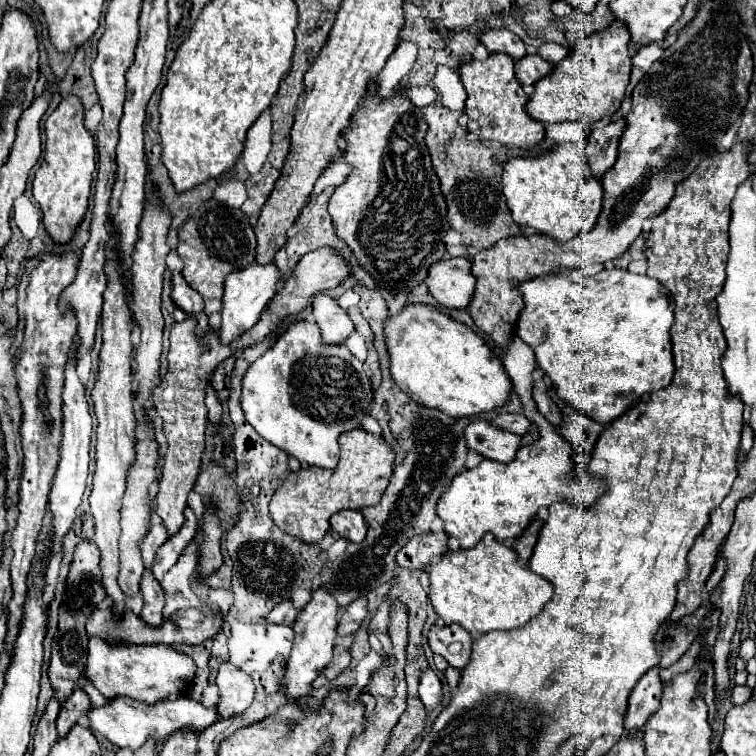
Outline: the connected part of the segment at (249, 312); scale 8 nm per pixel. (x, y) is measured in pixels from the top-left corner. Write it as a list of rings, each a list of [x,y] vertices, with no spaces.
[[[253,262],[247,268],[227,276],[227,280],[225,280],[225,296],[223,296],[223,310],[221,310],[223,324],[221,324],[221,330],[219,330],[221,344],[231,344],[233,340],[241,338],[243,332],[251,330],[259,322],[259,318],[265,312],[267,304],[275,296],[277,282],[279,282],[279,270],[277,270],[275,264],[259,266],[259,264]]]

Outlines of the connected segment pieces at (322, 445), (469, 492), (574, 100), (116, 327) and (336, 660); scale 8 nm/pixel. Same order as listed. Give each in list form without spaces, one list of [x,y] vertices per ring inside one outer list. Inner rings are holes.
[[[327,294],[313,298],[315,322],[293,322],[243,376],[241,408],[245,420],[267,442],[295,456],[301,464],[335,468],[339,434],[359,428],[371,404],[371,380],[343,342],[353,334],[349,314]],[[321,328],[321,334],[319,334]],[[325,342],[329,344],[325,344]]]
[[[513,336],[511,346],[505,350],[503,364],[509,378],[513,380],[515,392],[523,400],[523,414],[537,426],[543,426],[541,438],[529,446],[521,446],[515,460],[509,464],[483,460],[477,468],[463,470],[453,478],[449,492],[439,498],[437,514],[445,522],[445,532],[457,538],[461,548],[473,548],[485,532],[493,532],[495,538],[501,542],[517,538],[541,506],[549,506],[557,500],[569,500],[579,508],[589,508],[589,504],[593,504],[593,500],[603,492],[597,480],[589,480],[589,476],[573,476],[575,464],[571,460],[569,442],[563,440],[535,408],[535,402],[531,398],[531,372],[535,370],[533,350],[525,342],[521,342],[519,336]]]
[[[609,26],[578,40],[565,60],[555,64],[553,72],[535,86],[535,94],[527,102],[527,112],[539,122],[565,122],[581,120],[593,124],[605,116],[613,116],[631,76],[629,30],[625,26]]]
[[[111,254],[105,266],[107,274],[107,290],[103,294],[103,314],[101,314],[101,328],[103,328],[103,348],[101,348],[101,364],[99,364],[99,378],[91,392],[91,400],[95,404],[97,416],[97,446],[95,446],[95,472],[93,472],[93,492],[89,496],[91,514],[95,518],[95,536],[93,542],[101,550],[101,572],[103,572],[103,588],[107,596],[113,600],[113,614],[117,618],[123,616],[125,610],[125,594],[117,582],[119,574],[119,520],[121,520],[121,500],[127,490],[127,476],[135,460],[135,406],[133,406],[133,374],[131,374],[131,356],[133,356],[133,320],[127,308],[125,286],[121,276],[117,274],[117,256]]]
[[[335,646],[331,664],[329,664],[327,668],[323,668],[319,674],[321,674],[321,676],[325,676],[327,680],[335,680],[335,678],[337,678],[337,676],[347,668],[347,666],[349,666],[349,660],[351,660],[349,650],[345,650],[343,646]]]

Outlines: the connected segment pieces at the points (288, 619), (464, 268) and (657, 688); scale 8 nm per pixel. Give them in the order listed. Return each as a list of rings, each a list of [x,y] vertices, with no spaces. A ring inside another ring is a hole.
[[[285,600],[281,604],[277,604],[277,608],[273,608],[273,612],[269,612],[269,620],[273,624],[287,624],[287,626],[293,626],[297,622],[297,616],[299,616],[299,610],[293,606],[291,600]]]
[[[447,258],[431,264],[427,288],[447,308],[465,308],[475,294],[477,278],[467,258]]]
[[[653,666],[639,682],[637,688],[633,688],[629,696],[629,708],[627,708],[627,734],[637,732],[637,728],[643,728],[651,714],[657,712],[661,706],[661,694],[663,694],[663,682],[659,678],[661,668]]]

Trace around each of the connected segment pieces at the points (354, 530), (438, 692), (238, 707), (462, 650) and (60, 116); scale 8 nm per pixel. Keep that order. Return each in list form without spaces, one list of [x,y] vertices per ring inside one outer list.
[[[341,510],[331,518],[331,528],[339,532],[339,536],[361,542],[367,534],[367,522],[359,510]]]
[[[427,668],[421,676],[421,684],[419,684],[419,698],[425,704],[427,710],[435,710],[441,704],[443,698],[443,682],[439,680],[439,676]]]
[[[225,662],[219,666],[219,674],[215,680],[219,692],[221,692],[221,702],[217,706],[217,712],[221,718],[235,718],[243,714],[249,704],[253,702],[255,686],[251,676],[235,668],[233,664]]]
[[[435,624],[429,634],[429,646],[435,654],[441,654],[451,666],[463,670],[473,650],[473,638],[459,624]]]
[[[67,96],[59,102],[53,114],[45,120],[47,148],[43,162],[33,178],[33,196],[43,210],[43,224],[51,238],[59,244],[69,242],[73,230],[83,220],[95,170],[95,140],[83,124],[85,108],[77,96]]]

